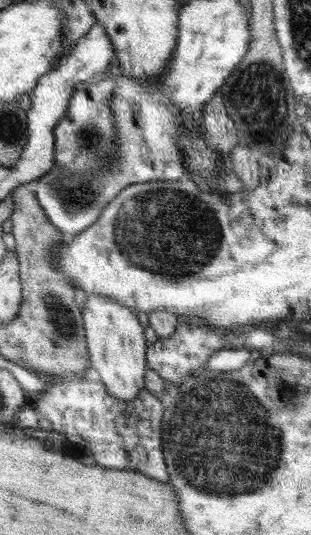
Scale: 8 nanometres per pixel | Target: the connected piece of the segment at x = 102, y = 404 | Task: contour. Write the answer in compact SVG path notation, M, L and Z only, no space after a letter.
M95 377L83 381L68 379L56 381L47 393L33 402L38 415L53 424L53 432L64 436L70 445L88 448L98 457L95 466L131 470L168 483L161 436L165 403L150 395L145 388L135 401L119 403Z

